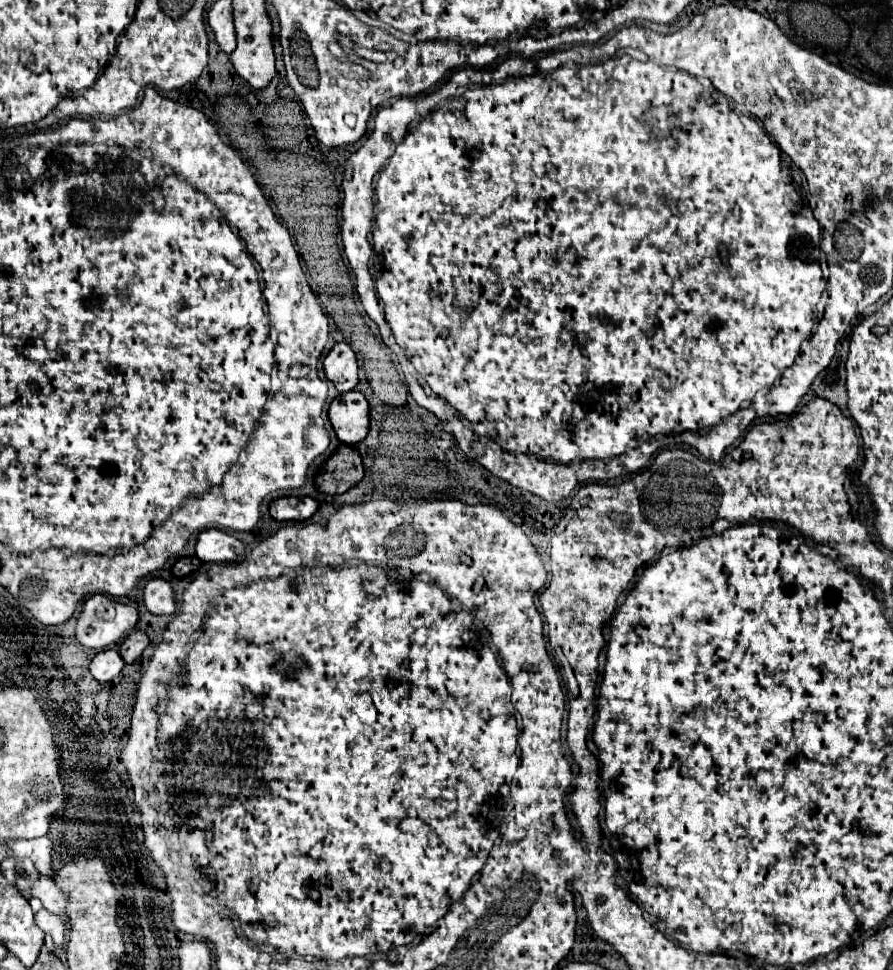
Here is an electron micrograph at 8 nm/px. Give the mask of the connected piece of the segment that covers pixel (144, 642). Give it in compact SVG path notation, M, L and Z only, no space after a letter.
M133 631L125 641L123 645L119 647L119 653L121 657L125 659L125 663L133 663L135 659L141 657L141 653L147 649L149 645L149 637L145 631Z

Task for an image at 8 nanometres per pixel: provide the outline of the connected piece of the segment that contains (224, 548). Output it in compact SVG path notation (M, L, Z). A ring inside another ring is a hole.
M207 529L199 533L195 555L205 563L217 563L217 561L243 561L245 559L245 545L221 531L221 529Z

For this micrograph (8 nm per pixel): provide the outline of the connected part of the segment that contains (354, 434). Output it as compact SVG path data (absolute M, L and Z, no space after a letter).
M347 391L333 399L329 421L341 443L357 445L369 431L369 401L361 391Z

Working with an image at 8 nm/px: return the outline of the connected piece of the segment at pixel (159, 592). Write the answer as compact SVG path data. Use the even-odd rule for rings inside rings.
M161 577L149 579L149 583L143 589L143 601L145 607L155 615L173 615L177 611L175 591L171 583Z

